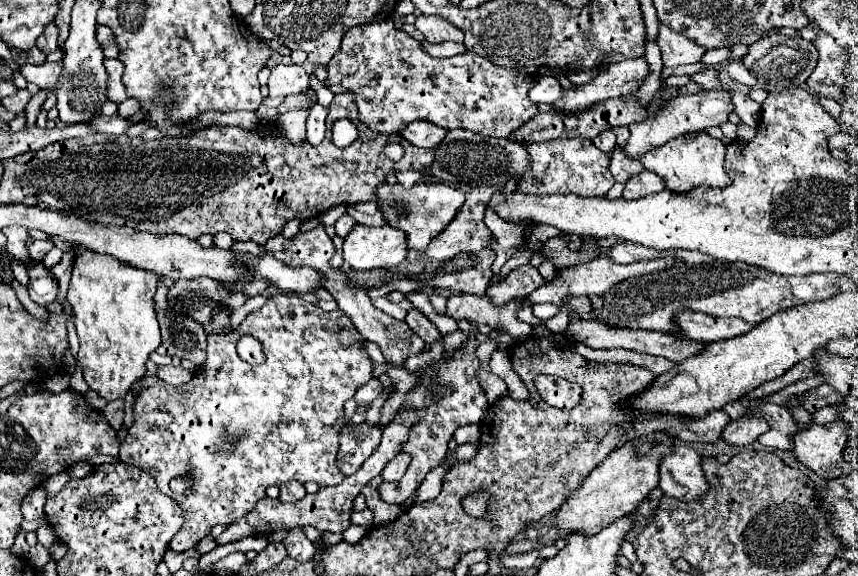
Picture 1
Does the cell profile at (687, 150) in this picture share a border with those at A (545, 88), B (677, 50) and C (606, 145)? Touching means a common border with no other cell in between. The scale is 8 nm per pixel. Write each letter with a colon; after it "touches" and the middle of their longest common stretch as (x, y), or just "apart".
A: apart
B: apart
C: apart

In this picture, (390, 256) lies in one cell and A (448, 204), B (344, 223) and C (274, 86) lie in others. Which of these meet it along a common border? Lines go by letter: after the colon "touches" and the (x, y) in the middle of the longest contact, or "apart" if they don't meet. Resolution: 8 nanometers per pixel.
A: touches (401, 231)
B: touches (350, 230)
C: apart

